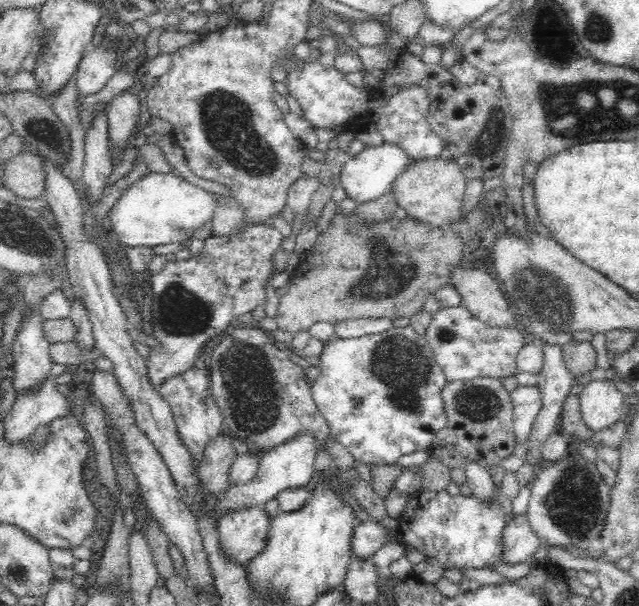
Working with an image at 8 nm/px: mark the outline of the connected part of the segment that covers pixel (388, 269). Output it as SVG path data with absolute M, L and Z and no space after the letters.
M337 207L328 228L319 232L315 248L298 262L285 287L285 294L279 294L276 322L282 331L294 334L308 330L316 321L336 325L343 320L358 318L412 317L423 308L427 294L452 284L452 272L461 265L462 258L463 242L459 234L447 226L433 227L409 216L401 219L395 213L385 220L362 220L356 211L344 214Z

